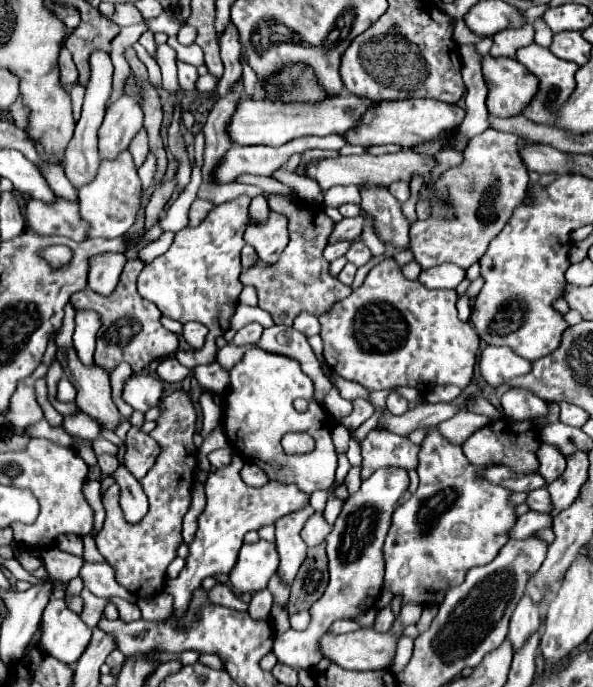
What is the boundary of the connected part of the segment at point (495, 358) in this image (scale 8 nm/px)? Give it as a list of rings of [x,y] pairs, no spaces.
[[[485,347],[479,363],[483,379],[493,387],[499,387],[511,381],[513,377],[529,373],[531,365],[533,365],[531,361],[519,357],[509,347]]]

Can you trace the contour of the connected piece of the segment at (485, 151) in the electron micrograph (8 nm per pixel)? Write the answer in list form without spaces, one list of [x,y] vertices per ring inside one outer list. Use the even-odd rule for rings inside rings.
[[[483,131],[473,137],[465,149],[465,161],[457,169],[449,169],[441,185],[437,185],[437,193],[445,193],[453,205],[453,221],[441,221],[441,215],[437,215],[429,221],[411,223],[409,235],[415,261],[421,269],[441,263],[471,267],[485,255],[491,239],[501,233],[513,209],[523,201],[527,187],[527,167],[517,153],[517,137],[513,133]]]

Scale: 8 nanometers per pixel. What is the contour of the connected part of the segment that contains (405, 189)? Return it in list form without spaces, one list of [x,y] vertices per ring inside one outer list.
[[[399,181],[399,183],[393,183],[391,187],[389,187],[389,191],[401,201],[401,203],[405,203],[407,201],[407,197],[409,197],[409,183],[407,181]]]

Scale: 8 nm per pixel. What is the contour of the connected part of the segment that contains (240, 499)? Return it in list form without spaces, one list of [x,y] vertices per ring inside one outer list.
[[[233,455],[231,463],[215,469],[209,473],[205,481],[205,493],[207,493],[207,505],[203,513],[197,519],[197,533],[193,541],[189,543],[189,557],[185,559],[185,567],[179,573],[177,579],[167,579],[165,581],[165,593],[173,595],[175,603],[175,613],[181,617],[185,609],[189,607],[189,595],[193,589],[199,587],[199,583],[207,577],[215,577],[219,573],[229,575],[231,569],[237,563],[239,549],[243,545],[243,535],[251,529],[259,529],[263,525],[271,525],[275,519],[283,517],[285,513],[299,511],[309,505],[309,495],[299,491],[297,485],[281,485],[269,481],[267,485],[255,489],[243,483],[239,475],[239,457]]]

